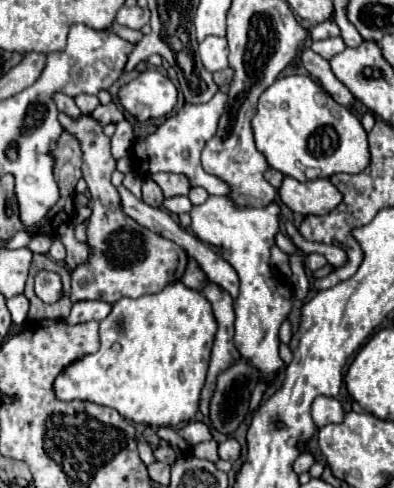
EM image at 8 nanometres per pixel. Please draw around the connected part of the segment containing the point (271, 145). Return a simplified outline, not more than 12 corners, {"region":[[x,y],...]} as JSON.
{"region":[[279,76],[251,120],[299,182],[369,166],[361,120],[309,76]]}

